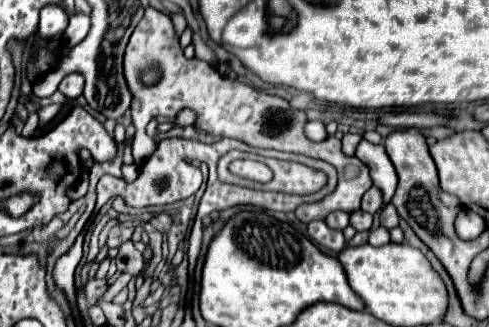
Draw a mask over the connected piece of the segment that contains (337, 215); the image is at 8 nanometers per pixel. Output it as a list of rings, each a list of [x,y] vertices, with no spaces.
[[[333,211],[333,213],[325,219],[325,223],[327,223],[329,227],[333,227],[333,229],[345,229],[345,227],[349,225],[349,213],[345,213],[345,211]]]

